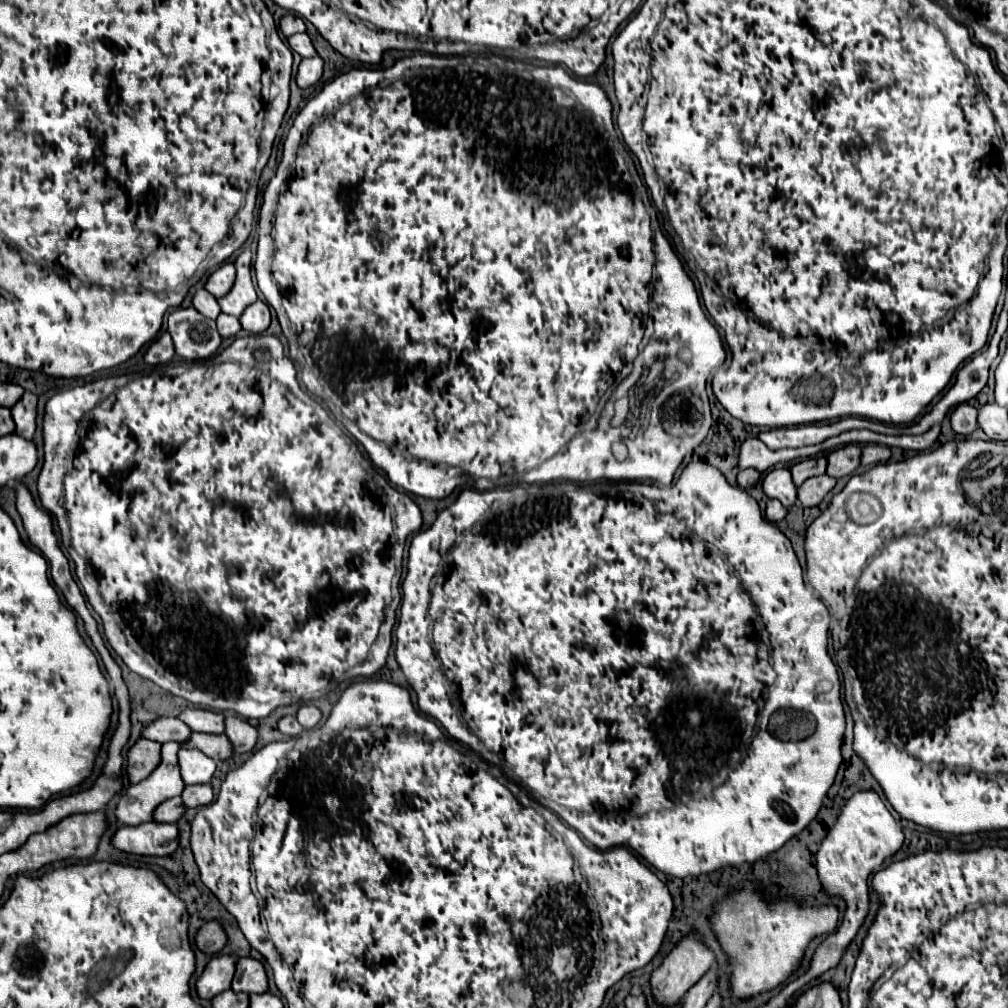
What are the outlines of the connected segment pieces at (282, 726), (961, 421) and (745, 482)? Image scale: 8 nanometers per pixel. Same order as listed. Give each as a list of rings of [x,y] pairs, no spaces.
[[[294,715],[282,717],[282,719],[278,721],[278,729],[280,729],[284,735],[290,735],[290,737],[296,737],[296,735],[302,731],[302,727],[298,725],[298,721],[296,721]]]
[[[960,403],[950,415],[952,429],[960,435],[970,435],[976,429],[976,417],[978,417],[976,407],[972,407],[970,403]]]
[[[744,469],[738,473],[738,485],[742,489],[748,489],[748,487],[754,487],[760,479],[760,473],[756,469]]]

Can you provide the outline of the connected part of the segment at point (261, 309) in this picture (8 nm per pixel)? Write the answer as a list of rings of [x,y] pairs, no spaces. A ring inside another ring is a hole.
[[[256,301],[256,303],[248,305],[248,309],[240,315],[238,321],[240,321],[244,331],[258,335],[258,333],[266,331],[268,325],[270,325],[270,309],[268,309],[266,303]]]

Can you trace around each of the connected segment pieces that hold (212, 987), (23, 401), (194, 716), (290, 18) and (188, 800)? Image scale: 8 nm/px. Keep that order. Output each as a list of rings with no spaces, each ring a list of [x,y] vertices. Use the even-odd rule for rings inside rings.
[[[230,955],[212,957],[196,981],[198,997],[212,999],[218,993],[228,991],[232,977],[234,977],[234,965],[236,965],[236,957],[230,957]]]
[[[24,393],[16,405],[10,407],[14,425],[16,425],[16,435],[24,439],[32,439],[36,431],[36,395],[34,393]]]
[[[184,709],[178,715],[192,731],[202,733],[224,733],[224,715],[210,709]]]
[[[284,15],[280,19],[280,31],[282,31],[284,37],[290,37],[290,35],[296,35],[296,33],[304,33],[306,25],[298,15]]]
[[[206,783],[206,785],[188,785],[182,793],[182,801],[184,801],[184,807],[186,809],[192,809],[192,807],[204,807],[204,805],[210,805],[214,799],[212,795],[212,787]]]

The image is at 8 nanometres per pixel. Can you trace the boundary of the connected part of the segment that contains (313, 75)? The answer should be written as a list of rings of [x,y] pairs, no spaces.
[[[320,57],[302,59],[302,63],[298,65],[298,73],[296,73],[296,85],[300,89],[314,85],[322,77],[322,65],[324,65],[324,61]]]

